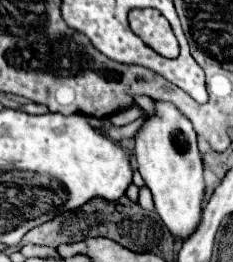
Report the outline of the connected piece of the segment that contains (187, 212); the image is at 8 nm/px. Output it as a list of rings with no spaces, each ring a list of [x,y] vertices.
[[[157,102],[157,114],[147,116],[147,122],[135,136],[135,158],[139,174],[149,186],[155,210],[175,238],[189,238],[199,226],[205,198],[203,160],[197,150],[197,134],[191,122],[169,102]]]

